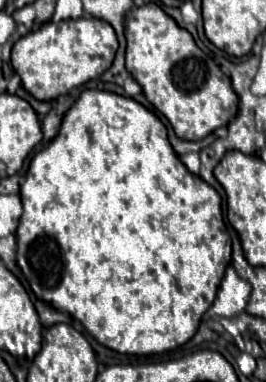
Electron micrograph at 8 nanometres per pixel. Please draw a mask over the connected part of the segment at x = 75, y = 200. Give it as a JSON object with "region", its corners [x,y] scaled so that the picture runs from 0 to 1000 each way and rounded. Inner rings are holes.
{"region":[[[323,233],[301,249],[301,259],[271,275],[271,285],[248,296],[203,369],[120,411],[98,453],[98,474],[75,490],[75,516],[83,516],[90,558],[75,568],[75,589],[60,605],[60,631],[68,631],[60,688],[143,783],[180,788],[203,809],[248,814],[271,830],[286,830],[368,898],[444,924],[489,924],[489,929],[617,924],[662,914],[669,903],[692,903],[707,887],[729,882],[759,825],[812,783],[827,730],[842,725],[842,709],[857,699],[842,678],[857,641],[857,605],[827,552],[827,510],[774,474],[707,453],[707,442],[684,432],[684,421],[632,374],[632,343],[617,322],[571,291],[556,291],[489,254],[459,254],[406,238]],[[586,699],[617,699],[624,720],[571,709]]]}

